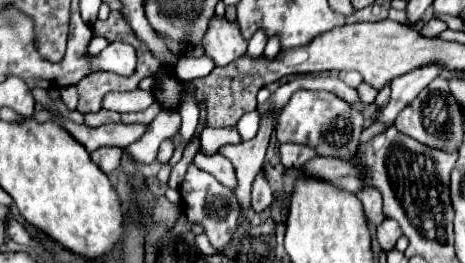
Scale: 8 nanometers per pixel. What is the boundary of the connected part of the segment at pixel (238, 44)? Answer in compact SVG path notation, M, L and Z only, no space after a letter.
M213 16L197 46L201 46L205 56L209 56L217 66L227 66L247 50L247 40L241 36L237 20L229 22L225 16Z

